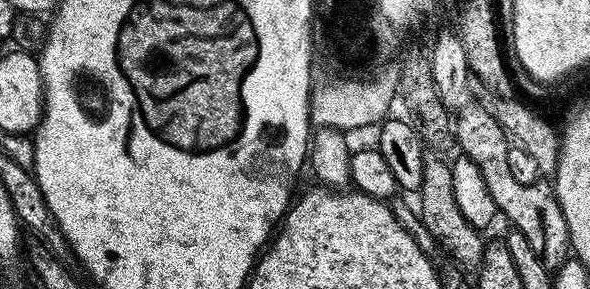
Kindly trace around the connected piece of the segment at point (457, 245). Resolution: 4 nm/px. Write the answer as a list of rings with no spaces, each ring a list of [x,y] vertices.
[[[425,148],[422,153],[424,159],[424,179],[418,190],[420,196],[420,207],[418,214],[429,233],[433,235],[435,242],[440,249],[444,249],[455,261],[455,264],[462,266],[465,270],[475,270],[482,264],[485,240],[482,241],[481,232],[471,227],[464,215],[461,214],[456,204],[455,195],[452,190],[452,175],[450,165],[442,162],[441,159],[430,149]]]

